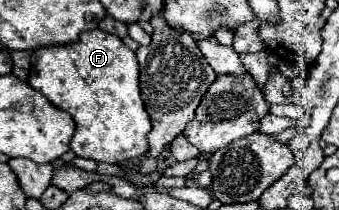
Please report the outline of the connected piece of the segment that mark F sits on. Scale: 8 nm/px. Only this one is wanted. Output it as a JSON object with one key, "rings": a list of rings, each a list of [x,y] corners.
{"rings":[[[95,28],[83,32],[73,44],[39,46],[33,50],[27,82],[51,104],[71,114],[77,130],[69,146],[77,156],[119,164],[141,158],[149,150],[147,132],[151,120],[139,92],[139,64],[135,52],[121,38]]]}

